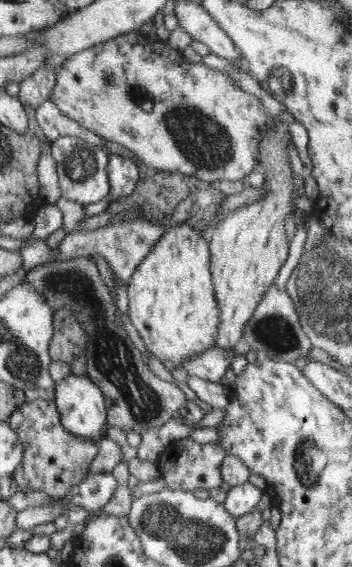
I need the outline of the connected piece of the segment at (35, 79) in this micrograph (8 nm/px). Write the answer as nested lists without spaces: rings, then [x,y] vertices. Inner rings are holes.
[[[40,66],[20,84],[18,99],[24,105],[36,109],[41,102],[50,98],[55,86],[55,70]]]

